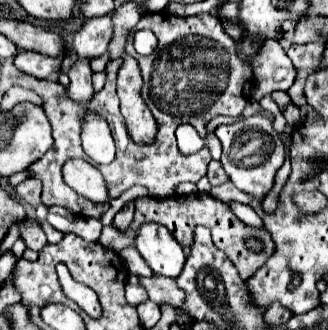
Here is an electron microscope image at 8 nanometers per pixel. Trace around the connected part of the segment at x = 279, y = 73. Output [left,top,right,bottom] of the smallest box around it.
[252,40,296,102]

